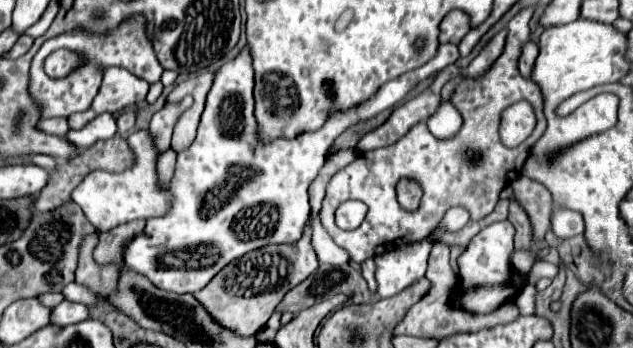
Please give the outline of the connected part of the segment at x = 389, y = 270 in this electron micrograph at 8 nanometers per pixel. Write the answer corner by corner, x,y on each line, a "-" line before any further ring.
427,237
419,243
407,243
393,251
375,257
377,263
377,295
391,297
401,293
405,287
425,277
427,257
431,253
433,239

